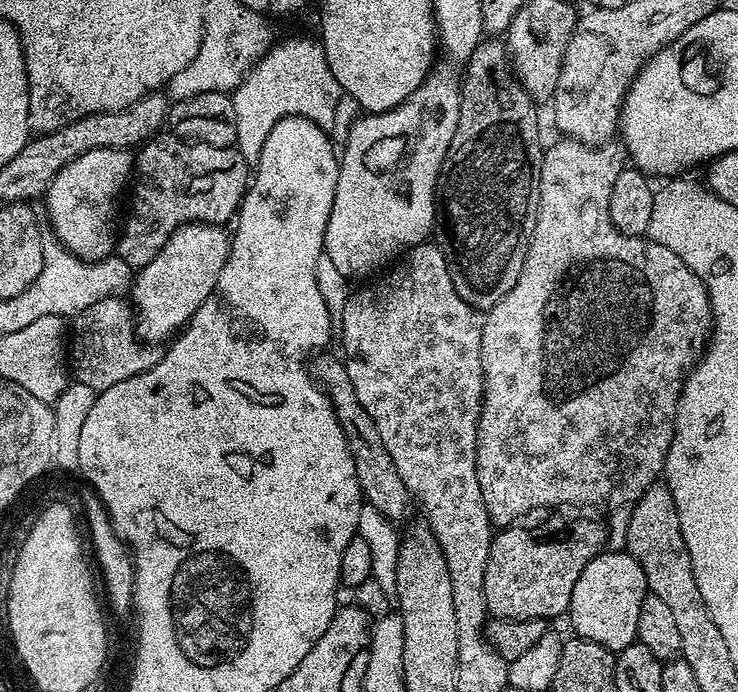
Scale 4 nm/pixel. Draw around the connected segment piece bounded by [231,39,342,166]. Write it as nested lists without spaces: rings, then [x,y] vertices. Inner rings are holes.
[[[284,40],[273,43],[267,54],[249,70],[244,81],[231,93],[238,134],[234,147],[249,166],[260,160],[266,134],[287,116],[313,120],[318,127],[331,129],[334,110],[341,90],[334,74],[330,74],[323,43],[312,40]]]

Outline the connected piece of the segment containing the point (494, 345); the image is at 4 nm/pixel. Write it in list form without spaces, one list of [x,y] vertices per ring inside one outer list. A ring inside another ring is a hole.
[[[560,138],[557,144],[547,145],[544,148],[544,161],[540,164],[540,205],[536,208],[536,224],[533,226],[530,235],[526,240],[526,251],[524,253],[524,265],[518,274],[518,282],[510,291],[500,299],[493,308],[487,309],[484,316],[484,329],[482,330],[482,370],[484,371],[484,404],[480,407],[480,421],[478,422],[478,434],[476,435],[476,469],[478,470],[478,486],[482,490],[482,502],[486,502],[488,517],[492,519],[493,525],[512,526],[523,518],[527,512],[532,512],[535,508],[560,508],[563,504],[597,504],[600,508],[620,508],[631,506],[636,503],[650,486],[661,479],[666,462],[666,454],[672,445],[672,439],[676,433],[676,411],[680,395],[684,392],[684,378],[692,370],[692,365],[696,363],[704,354],[706,345],[712,335],[712,307],[710,298],[704,284],[692,273],[690,266],[674,254],[674,250],[666,250],[658,242],[647,239],[644,236],[627,236],[622,234],[614,226],[612,215],[610,214],[610,190],[614,190],[614,181],[618,174],[626,166],[626,149],[620,142],[601,142],[595,146],[582,144],[579,140],[569,140]]]

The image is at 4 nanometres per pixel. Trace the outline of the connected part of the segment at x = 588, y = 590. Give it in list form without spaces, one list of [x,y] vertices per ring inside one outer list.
[[[605,550],[586,562],[586,570],[582,570],[574,585],[574,594],[570,594],[566,620],[572,623],[571,631],[575,635],[598,642],[598,646],[615,654],[637,643],[638,614],[642,614],[642,602],[649,594],[646,574],[642,574],[642,566],[638,566],[630,553]]]

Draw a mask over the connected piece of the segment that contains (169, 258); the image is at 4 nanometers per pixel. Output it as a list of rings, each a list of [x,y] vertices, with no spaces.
[[[184,224],[158,250],[154,262],[135,273],[130,289],[136,334],[144,342],[167,341],[187,325],[216,289],[218,274],[228,261],[229,233],[219,224]]]

